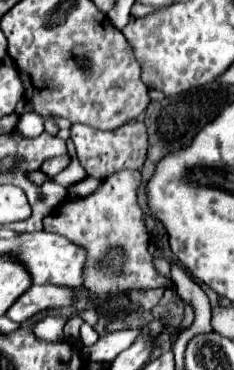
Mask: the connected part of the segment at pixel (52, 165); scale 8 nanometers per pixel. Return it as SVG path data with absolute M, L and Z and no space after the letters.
M58 156L58 158L46 160L46 162L40 166L40 170L42 170L46 176L54 178L54 176L56 176L58 172L62 172L68 164L70 164L70 158L68 158L68 156Z

